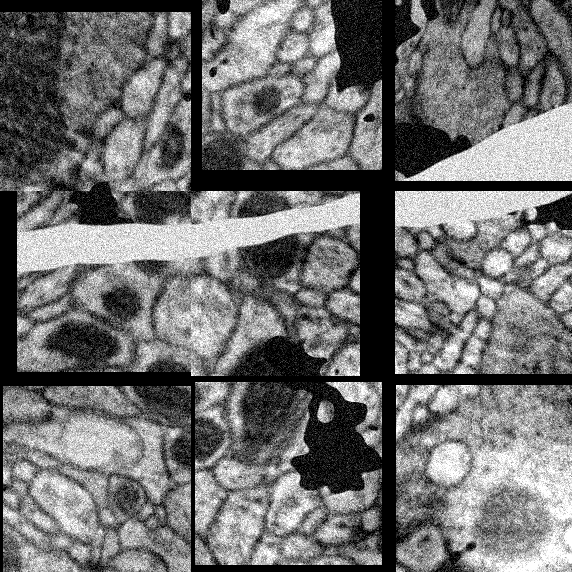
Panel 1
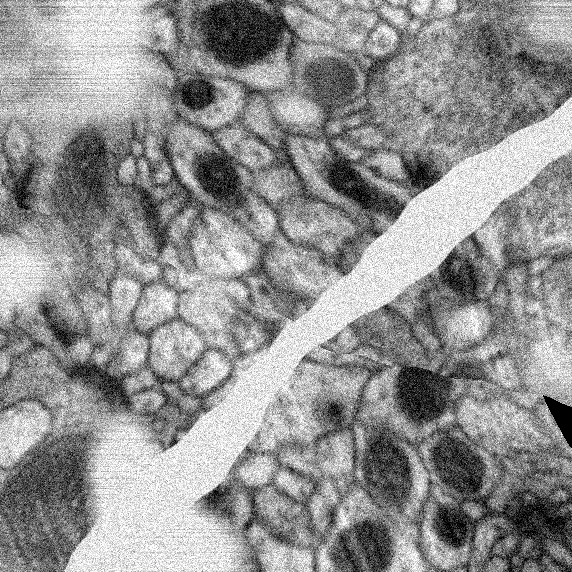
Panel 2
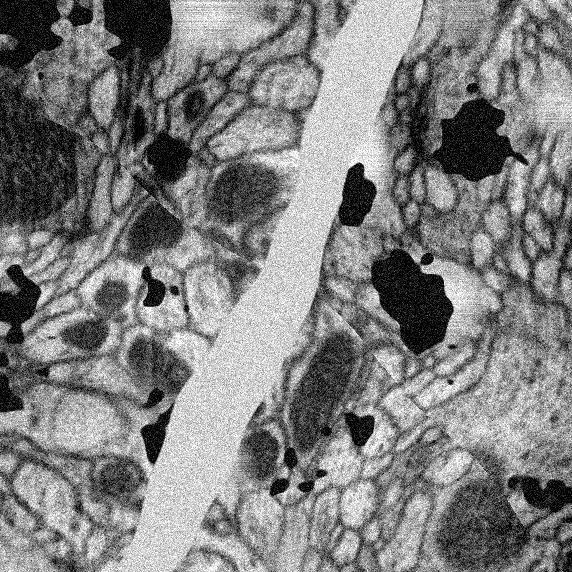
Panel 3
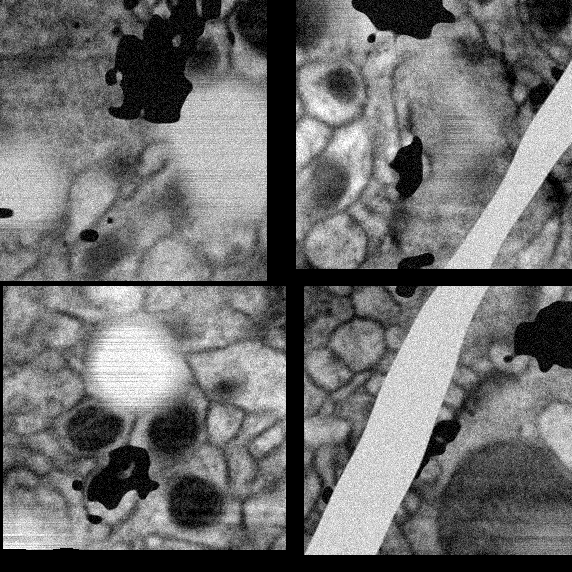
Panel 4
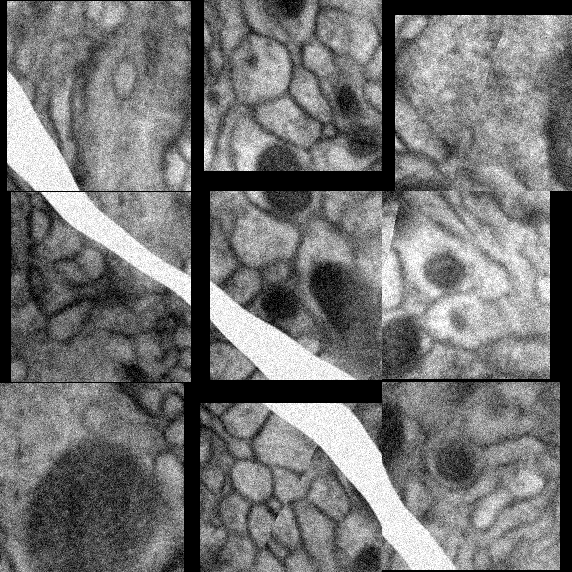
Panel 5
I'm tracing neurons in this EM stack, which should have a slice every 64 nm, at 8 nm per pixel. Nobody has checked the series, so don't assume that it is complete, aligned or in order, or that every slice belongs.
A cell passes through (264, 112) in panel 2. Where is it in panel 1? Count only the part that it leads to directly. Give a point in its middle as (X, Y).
(262, 145)

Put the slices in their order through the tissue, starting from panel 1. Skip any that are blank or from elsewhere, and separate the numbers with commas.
1, 3, 5, 4, 2

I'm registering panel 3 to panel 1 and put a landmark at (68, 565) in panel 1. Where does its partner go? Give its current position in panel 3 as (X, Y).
(42, 556)

